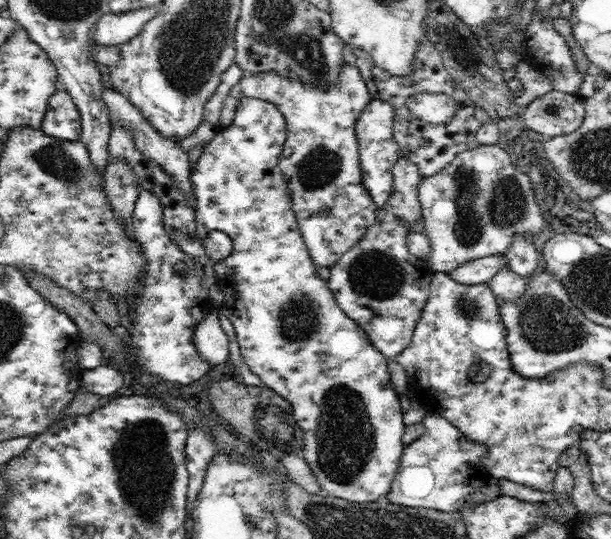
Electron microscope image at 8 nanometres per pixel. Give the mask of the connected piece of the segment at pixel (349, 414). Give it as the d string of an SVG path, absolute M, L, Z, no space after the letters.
M242 98L235 106L235 117L227 127L221 129L214 135L211 141L203 146L203 152L192 168L190 182L192 182L193 195L195 196L195 221L197 224L198 240L205 239L212 230L220 230L226 233L233 242L233 251L228 258L222 262L212 264L216 271L216 284L224 294L224 308L226 317L232 321L240 352L244 363L248 365L253 374L256 374L262 383L266 384L276 394L285 398L292 407L294 420L301 428L304 436L304 446L302 456L306 459L310 470L314 473L318 484L323 492L327 492L329 497L336 497L350 502L376 502L383 497L388 496L390 488L398 474L399 462L404 450L402 441L405 424L403 423L403 414L406 409L404 398L401 397L392 386L390 372L386 357L376 351L372 346L364 330L357 326L353 319L348 318L346 314L338 307L332 291L328 288L327 281L318 276L317 268L313 265L306 243L302 238L297 220L292 210L292 203L287 193L283 172L279 167L280 153L287 137L287 128L284 115L278 110L278 107L266 100L258 98Z

